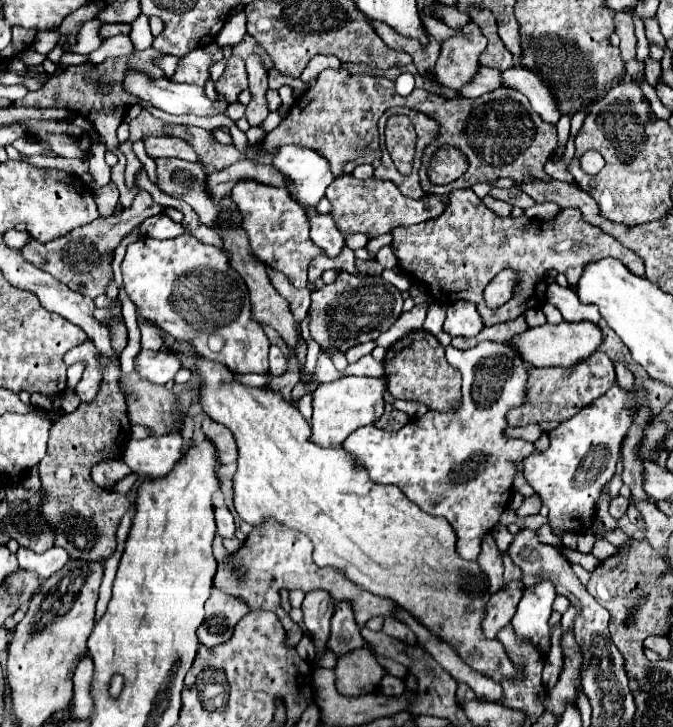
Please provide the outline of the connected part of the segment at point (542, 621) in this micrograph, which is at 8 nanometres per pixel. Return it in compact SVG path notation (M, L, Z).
M540 580L532 588L524 590L524 596L518 604L518 612L512 618L512 626L520 638L528 638L540 652L548 652L550 644L550 626L548 618L552 612L552 602L556 590L550 580Z

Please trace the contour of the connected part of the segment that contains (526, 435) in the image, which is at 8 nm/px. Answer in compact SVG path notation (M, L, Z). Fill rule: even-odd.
M530 424L530 426L524 426L524 428L508 428L506 430L508 436L512 438L524 438L524 440L530 440L530 442L536 442L540 436L542 436L542 428L538 424Z

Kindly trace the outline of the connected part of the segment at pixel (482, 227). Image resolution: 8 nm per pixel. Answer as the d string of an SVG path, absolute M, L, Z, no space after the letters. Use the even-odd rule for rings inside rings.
M452 190L446 200L446 210L440 214L440 218L432 218L430 222L420 222L416 226L406 226L392 230L392 242L390 248L400 260L400 266L414 278L420 278L422 282L428 284L428 292L438 304L454 304L458 300L472 300L484 320L486 326L500 324L506 320L518 318L526 308L542 308L544 306L544 294L546 294L546 272L556 270L566 274L568 284L574 284L580 278L582 266L588 260L612 256L622 260L634 274L644 276L644 262L638 258L630 248L622 246L618 240L614 240L610 234L602 232L600 228L592 226L582 218L582 212L576 208L566 208L562 210L554 220L538 220L538 218L500 218L496 216L484 202L474 194L474 190ZM504 268L512 268L518 274L518 282L514 288L514 296L502 304L500 308L488 308L484 302L484 288L490 284L490 280L500 274Z

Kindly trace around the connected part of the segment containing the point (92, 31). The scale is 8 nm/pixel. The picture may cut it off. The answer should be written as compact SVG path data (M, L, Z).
M98 19L84 23L78 33L75 44L71 46L72 53L88 54L101 46L104 39L99 34L103 25Z

